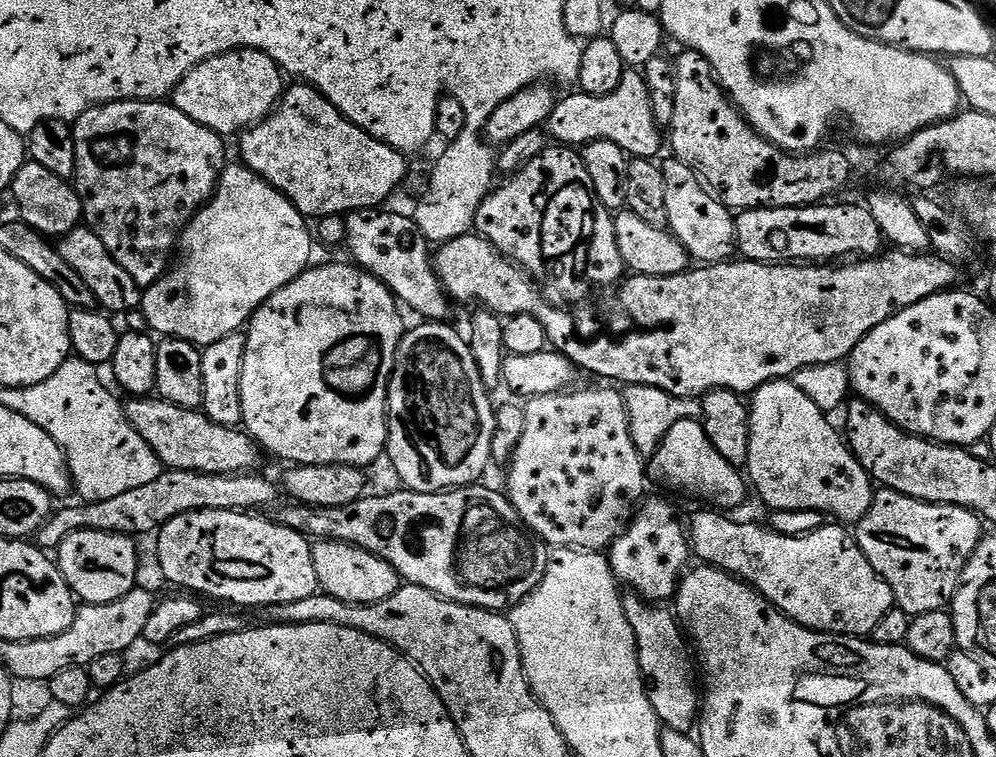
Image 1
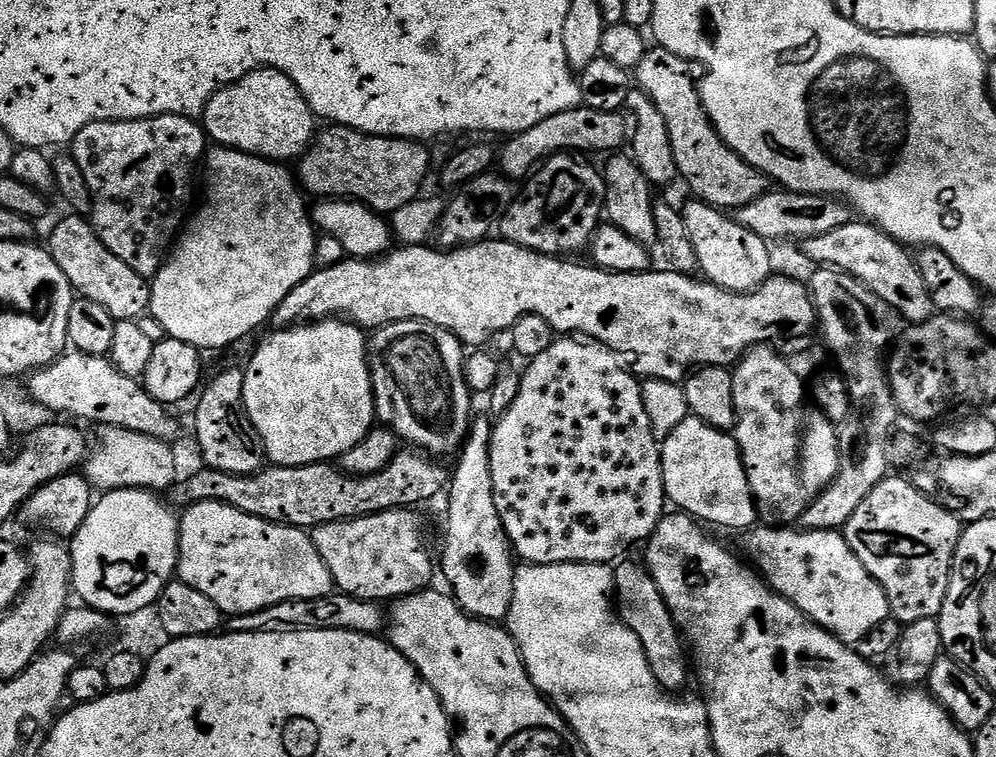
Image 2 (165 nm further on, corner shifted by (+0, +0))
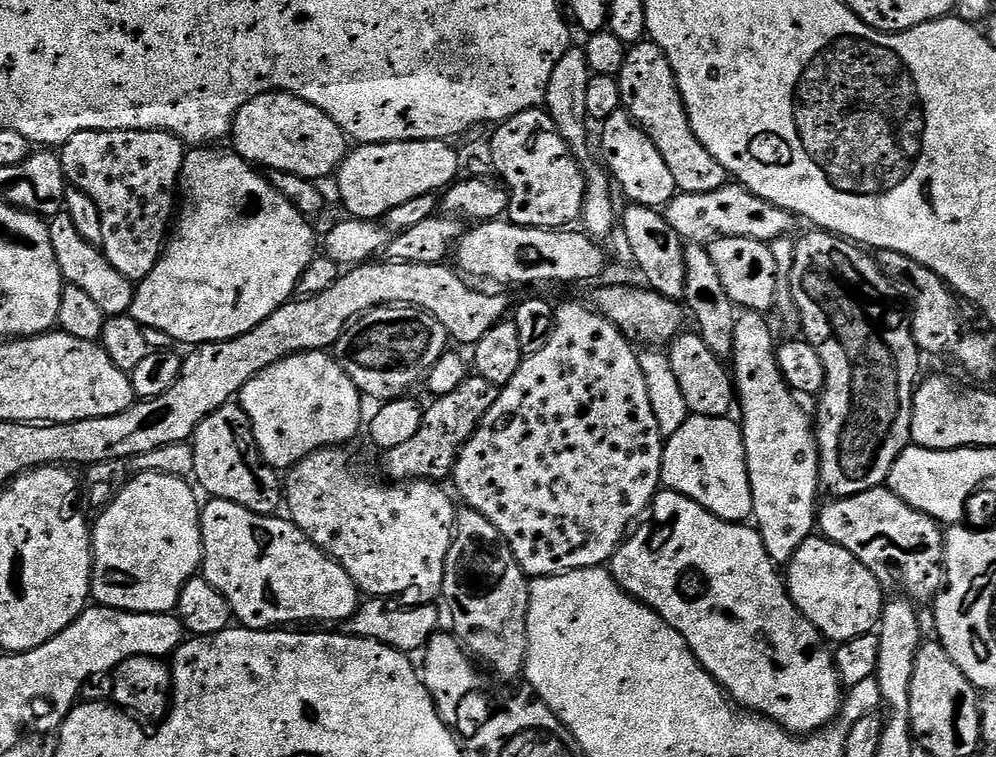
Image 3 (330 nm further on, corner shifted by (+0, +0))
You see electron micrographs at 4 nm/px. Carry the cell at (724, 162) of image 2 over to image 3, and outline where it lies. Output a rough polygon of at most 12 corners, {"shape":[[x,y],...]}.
{"shape":[[645,38],[625,51],[623,111],[658,146],[680,192],[728,170],[694,134],[670,58]]}

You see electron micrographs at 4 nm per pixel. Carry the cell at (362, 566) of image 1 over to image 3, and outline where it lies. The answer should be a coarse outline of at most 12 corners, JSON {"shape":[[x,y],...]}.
{"shape":[[344,446],[286,472],[292,523],[368,598],[432,602],[457,505]]}

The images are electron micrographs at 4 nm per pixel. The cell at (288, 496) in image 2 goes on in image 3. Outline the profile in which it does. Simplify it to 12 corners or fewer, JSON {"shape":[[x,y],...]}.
{"shape":[[470,374],[435,397],[387,479],[444,482],[501,385]]}

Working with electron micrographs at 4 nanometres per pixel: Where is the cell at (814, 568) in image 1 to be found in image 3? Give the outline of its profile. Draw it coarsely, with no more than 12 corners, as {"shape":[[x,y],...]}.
{"shape":[[809,536],[786,565],[794,606],[843,642],[886,603],[850,550]]}

